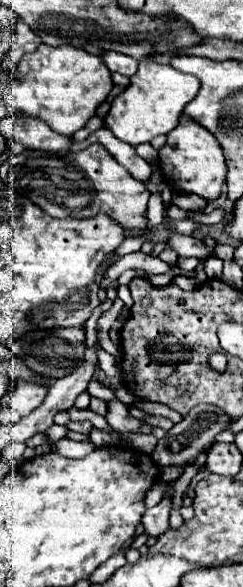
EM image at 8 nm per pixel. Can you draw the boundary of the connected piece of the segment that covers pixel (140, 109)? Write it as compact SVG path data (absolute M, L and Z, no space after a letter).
M142 60L138 72L130 78L130 84L112 100L104 118L104 128L108 128L116 138L128 142L130 146L150 142L160 134L168 134L178 124L184 106L198 94L198 90L200 82L194 76L182 74L172 66Z

